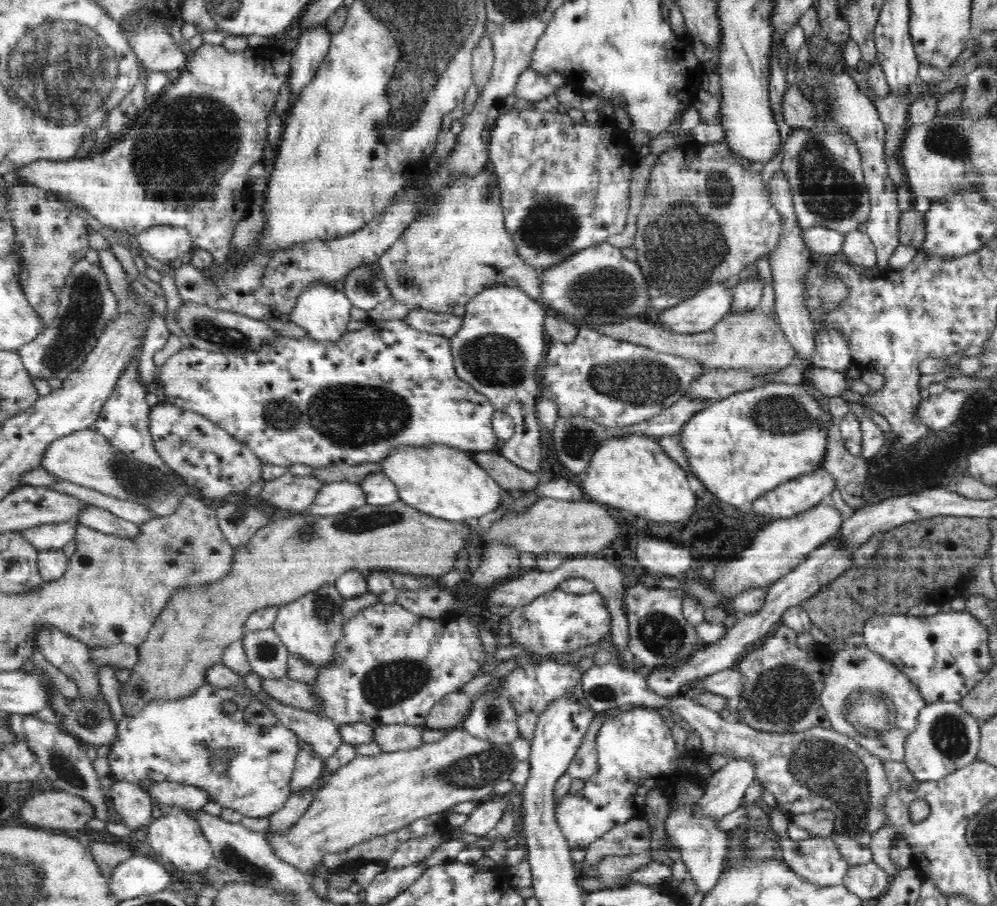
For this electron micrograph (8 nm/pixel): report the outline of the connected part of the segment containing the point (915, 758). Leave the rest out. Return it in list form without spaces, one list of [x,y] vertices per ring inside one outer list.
[[[959,702],[926,704],[916,717],[915,728],[904,742],[904,762],[919,781],[940,780],[977,759],[981,741],[980,723]]]

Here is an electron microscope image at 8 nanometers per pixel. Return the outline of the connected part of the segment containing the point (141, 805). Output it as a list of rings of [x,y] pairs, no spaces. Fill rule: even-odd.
[[[115,778],[109,796],[114,803],[113,808],[123,818],[121,822],[131,828],[132,834],[152,822],[151,796],[144,791],[144,787]]]

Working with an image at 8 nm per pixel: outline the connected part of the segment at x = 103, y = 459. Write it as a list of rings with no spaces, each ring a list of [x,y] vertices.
[[[81,430],[54,440],[43,453],[40,466],[62,480],[146,506],[148,510],[158,514],[158,517],[176,513],[178,504],[190,495],[190,487],[176,472],[171,470],[171,475],[166,475],[156,467],[138,464],[138,460],[116,450],[97,430]]]

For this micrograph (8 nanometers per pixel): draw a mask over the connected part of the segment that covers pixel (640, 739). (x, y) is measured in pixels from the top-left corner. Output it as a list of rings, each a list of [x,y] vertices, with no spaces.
[[[634,707],[627,711],[614,711],[602,723],[595,738],[595,747],[598,757],[598,772],[588,778],[581,791],[575,794],[568,793],[555,805],[556,823],[560,827],[562,834],[566,837],[566,842],[570,848],[586,848],[608,830],[612,830],[616,824],[624,824],[636,816],[644,817],[646,806],[646,795],[653,788],[665,791],[669,797],[671,791],[675,792],[675,786],[682,781],[694,781],[696,783],[708,783],[709,775],[706,779],[701,777],[696,769],[696,764],[702,758],[702,752],[697,750],[687,750],[681,755],[676,753],[674,739],[672,739],[671,729],[665,724],[664,717],[648,707]]]

